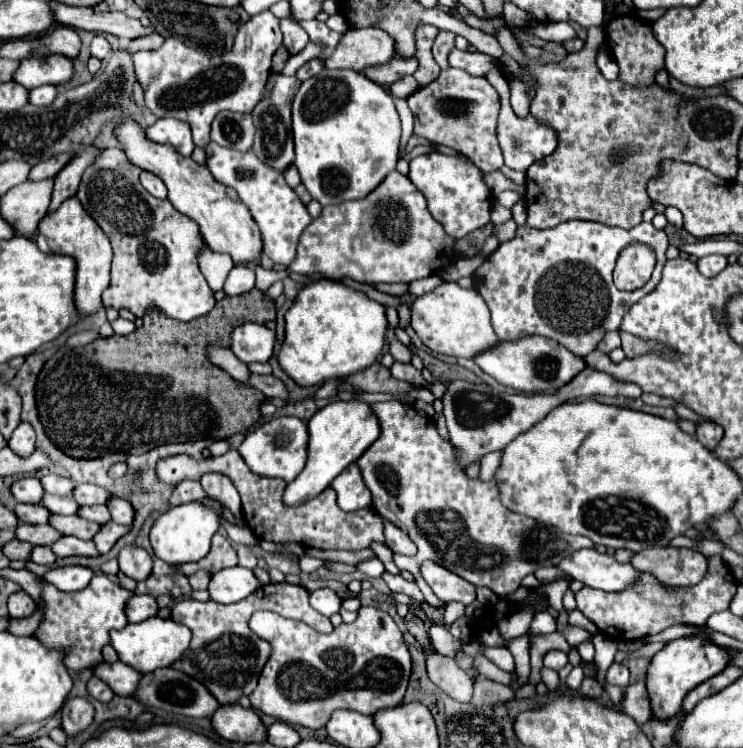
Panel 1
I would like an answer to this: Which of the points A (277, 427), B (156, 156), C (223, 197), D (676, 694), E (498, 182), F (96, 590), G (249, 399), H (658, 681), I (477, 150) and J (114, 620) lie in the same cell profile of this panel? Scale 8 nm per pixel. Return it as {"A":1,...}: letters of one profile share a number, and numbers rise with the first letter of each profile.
{"A":1,"B":2,"C":2,"D":3,"E":4,"F":5,"G":6,"H":3,"I":7,"J":5}

